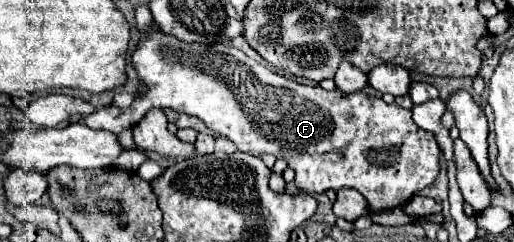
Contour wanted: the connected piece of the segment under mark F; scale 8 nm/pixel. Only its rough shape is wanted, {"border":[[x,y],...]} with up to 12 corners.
{"border":[[151,24],[131,54],[131,108],[197,116],[273,154],[307,194],[355,188],[371,212],[439,176],[411,112],[305,86],[229,42]]}

